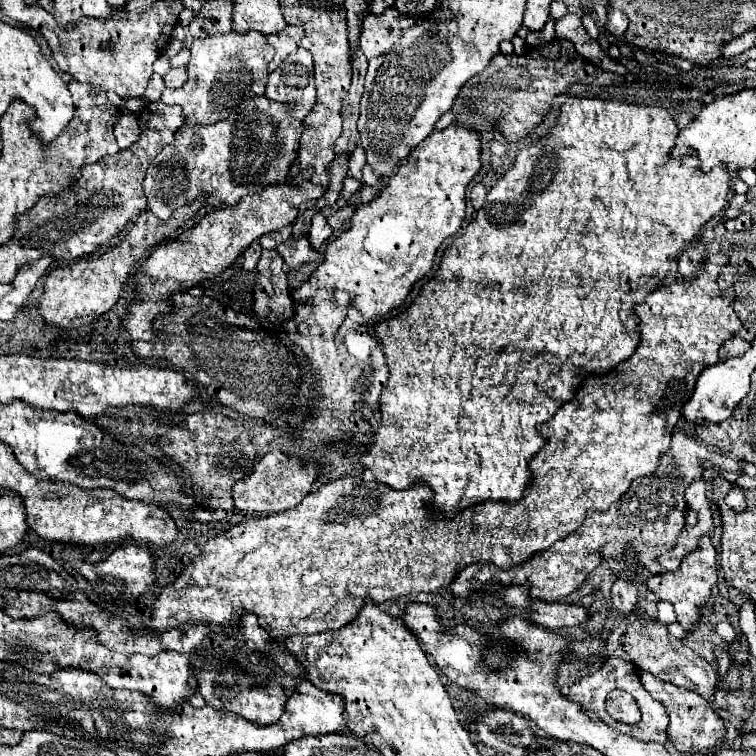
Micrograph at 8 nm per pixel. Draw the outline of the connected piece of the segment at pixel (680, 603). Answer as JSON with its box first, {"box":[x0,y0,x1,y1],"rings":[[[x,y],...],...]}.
{"box":[647,535,717,629],"rings":[[[701,535],[697,551],[685,555],[679,569],[665,571],[661,575],[655,575],[655,577],[647,579],[647,587],[661,601],[669,601],[675,607],[677,621],[681,623],[683,629],[693,629],[695,627],[695,623],[699,621],[699,611],[701,611],[703,603],[707,601],[707,597],[711,595],[711,589],[713,589],[715,583],[717,583],[717,551],[715,551],[709,535]]]}

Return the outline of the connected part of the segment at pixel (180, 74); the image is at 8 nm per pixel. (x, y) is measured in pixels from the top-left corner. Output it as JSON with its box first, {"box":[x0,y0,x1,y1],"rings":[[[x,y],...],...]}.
{"box":[163,67,187,87],"rings":[[[179,67],[179,69],[171,69],[163,79],[165,79],[165,87],[181,87],[185,83],[187,69]]]}

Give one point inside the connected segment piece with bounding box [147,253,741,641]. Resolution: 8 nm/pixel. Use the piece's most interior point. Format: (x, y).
(360, 541)

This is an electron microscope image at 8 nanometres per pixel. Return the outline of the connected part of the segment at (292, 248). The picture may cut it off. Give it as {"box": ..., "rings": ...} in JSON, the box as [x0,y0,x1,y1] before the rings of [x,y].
{"box":[277,237,321,269],"rings":[[[297,237],[293,239],[297,245],[279,245],[277,253],[281,255],[281,259],[287,263],[289,269],[299,269],[305,263],[319,263],[321,257],[317,251],[311,249],[311,243],[307,243],[307,237]]]}

